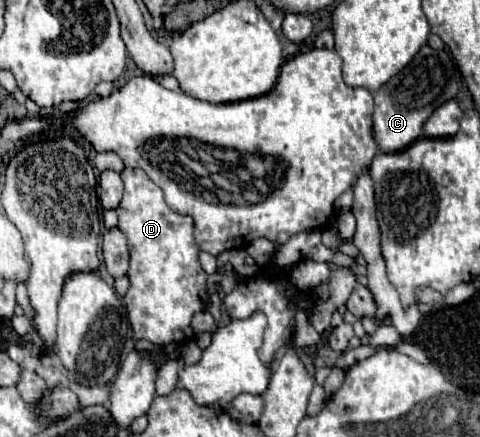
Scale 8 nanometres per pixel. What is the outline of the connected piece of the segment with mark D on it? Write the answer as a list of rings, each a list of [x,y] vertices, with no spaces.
[[[124,168],[120,174],[124,178],[124,198],[120,200],[116,214],[118,214],[118,228],[126,234],[130,246],[130,290],[124,296],[128,318],[134,330],[136,340],[148,340],[156,346],[168,342],[188,342],[194,332],[190,328],[190,320],[194,312],[204,310],[208,302],[208,288],[206,288],[206,272],[198,262],[198,246],[194,242],[194,226],[188,216],[180,216],[168,208],[164,202],[162,190],[146,176],[140,168]]]

